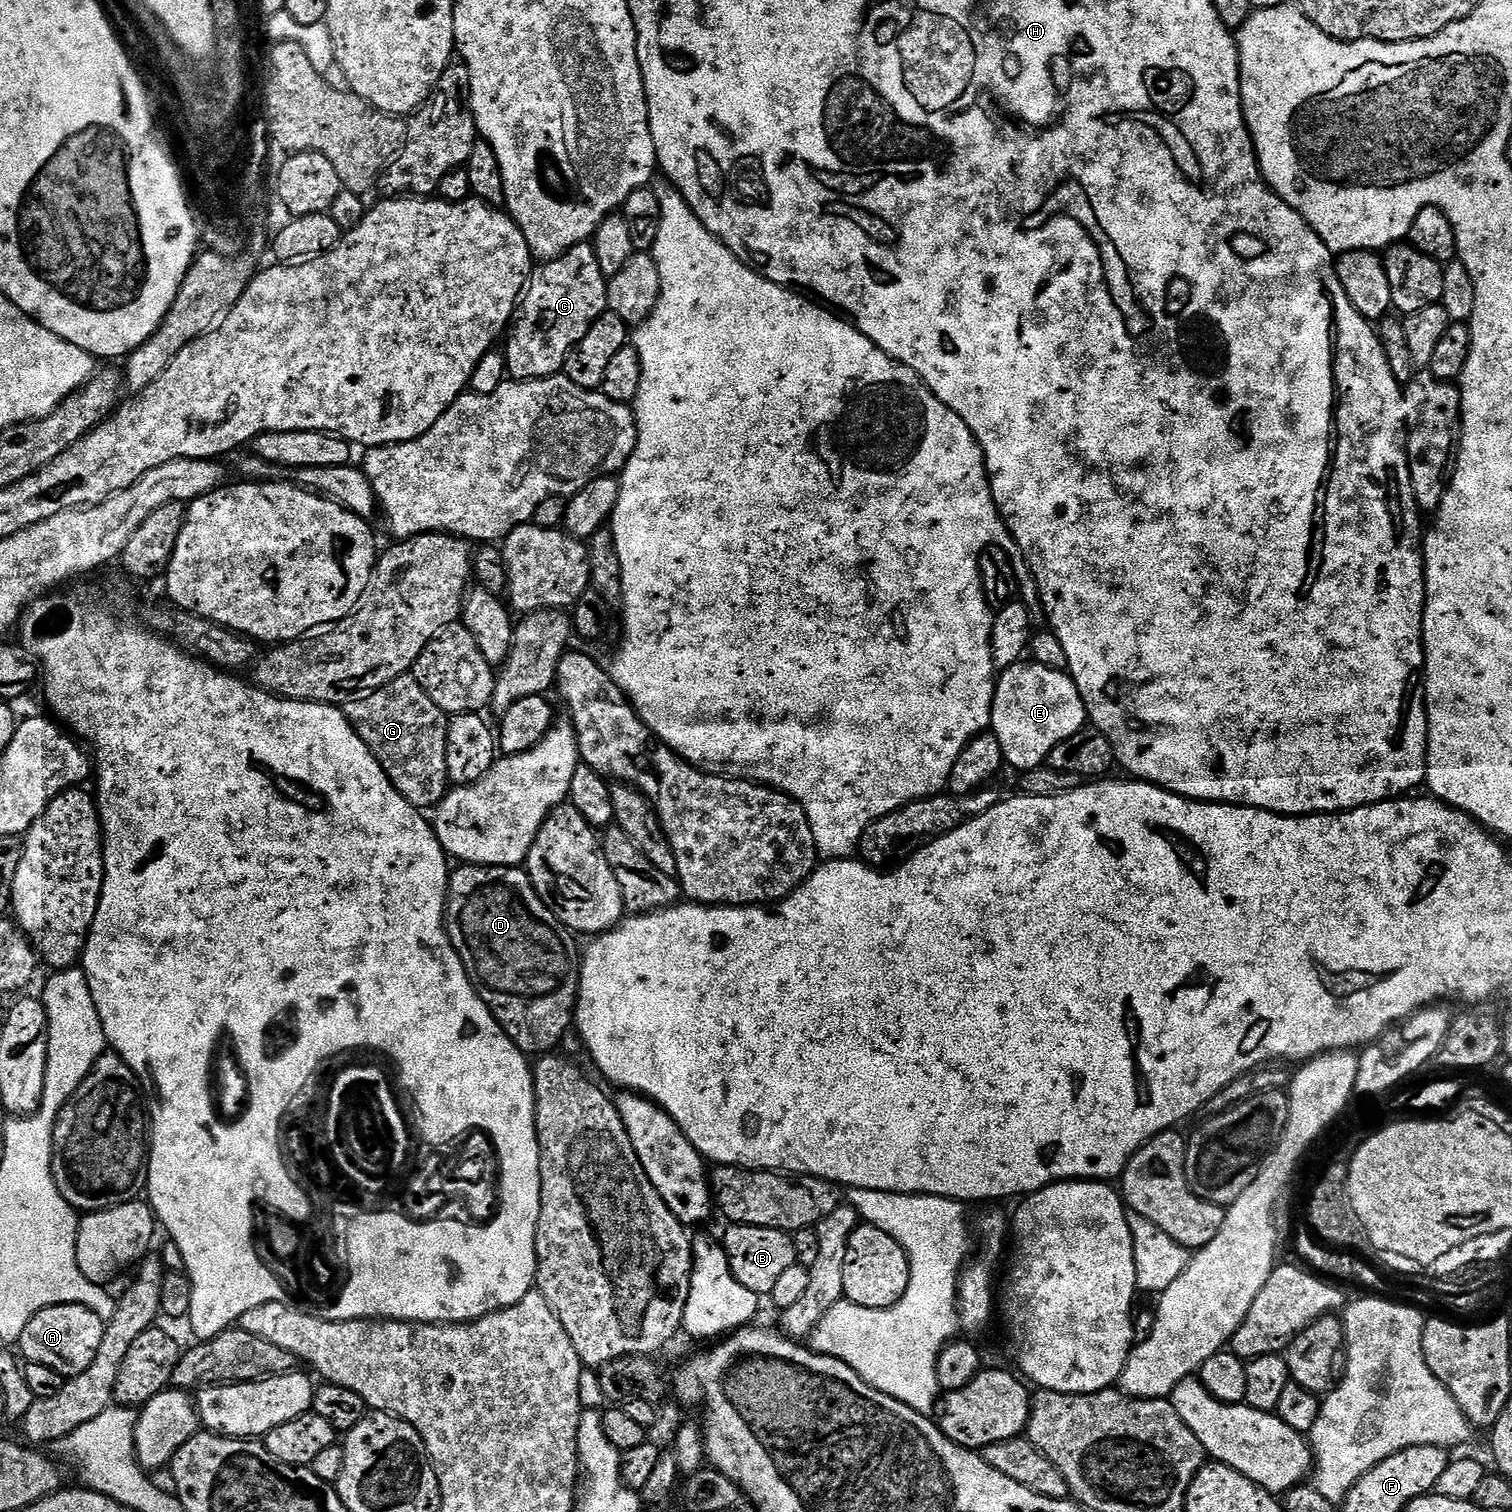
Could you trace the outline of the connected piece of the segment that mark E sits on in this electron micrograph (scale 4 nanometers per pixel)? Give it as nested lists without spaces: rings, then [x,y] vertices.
[[[1025,658],[1018,664],[1012,664],[1009,668],[999,673],[996,681],[996,693],[992,703],[992,731],[1002,742],[1002,754],[1010,769],[1017,768],[1017,773],[1029,772],[1032,768],[1041,767],[1047,761],[1049,754],[1066,738],[1078,734],[1089,723],[1088,711],[1084,709],[1084,699],[1067,671],[1042,666]]]

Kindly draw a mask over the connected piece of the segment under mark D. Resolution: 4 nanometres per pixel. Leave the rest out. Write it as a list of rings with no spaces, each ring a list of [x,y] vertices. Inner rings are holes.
[[[461,863],[460,869],[453,871],[448,877],[448,907],[446,909],[446,927],[448,936],[452,940],[452,945],[456,947],[456,952],[462,958],[464,968],[468,971],[468,976],[472,980],[472,985],[476,988],[476,993],[483,998],[486,1006],[494,1014],[494,1018],[504,1028],[504,1033],[509,1036],[514,1043],[519,1046],[526,1054],[552,1054],[564,1040],[568,1028],[573,1027],[576,1014],[576,995],[580,989],[580,969],[577,957],[572,957],[568,953],[568,948],[564,945],[564,940],[547,924],[544,920],[536,917],[535,908],[545,907],[544,899],[536,893],[536,887],[532,885],[532,879],[528,877],[527,871],[523,867],[514,868],[488,868],[485,864],[466,864]]]

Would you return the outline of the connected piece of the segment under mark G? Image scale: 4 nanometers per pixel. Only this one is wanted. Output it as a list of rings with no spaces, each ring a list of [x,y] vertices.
[[[412,675],[399,676],[381,688],[372,692],[363,693],[343,705],[344,717],[352,724],[352,729],[366,742],[366,746],[378,758],[382,770],[390,778],[390,782],[415,808],[431,809],[444,799],[450,788],[448,767],[446,766],[446,746],[448,745],[449,713],[444,712],[436,705],[434,698],[418,686]]]

